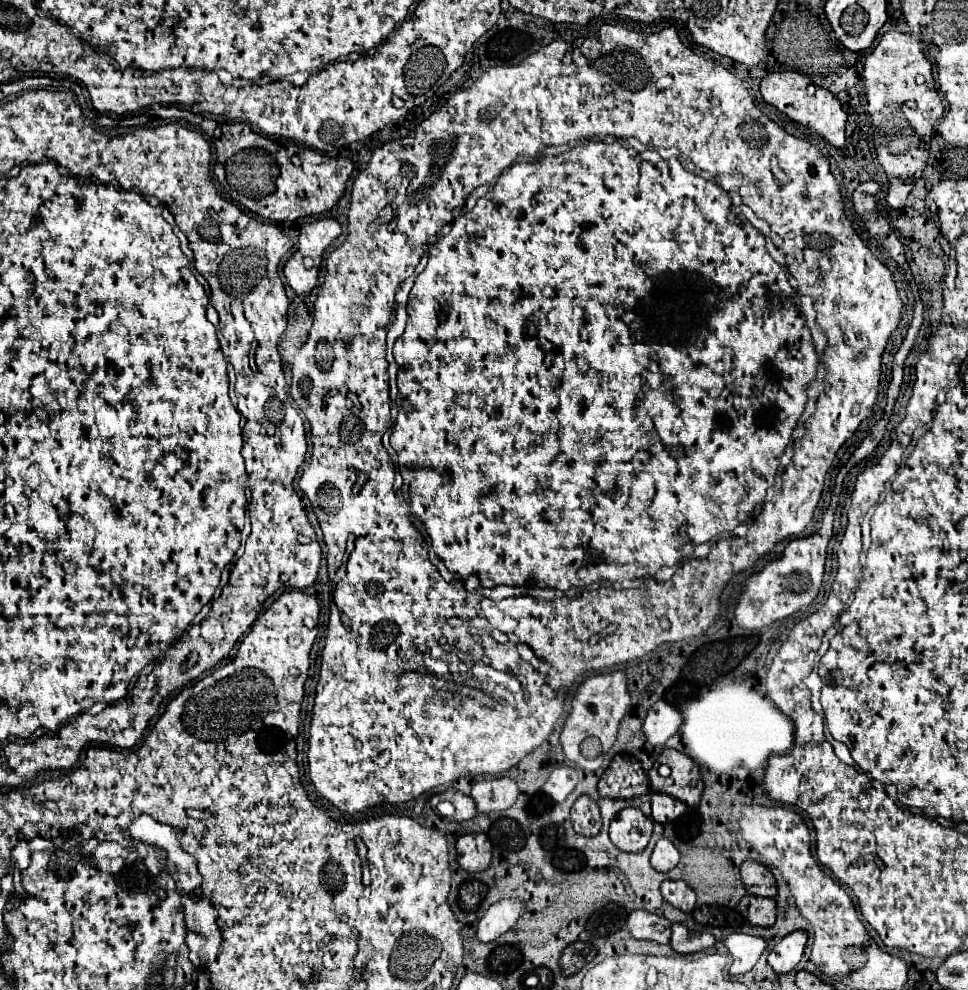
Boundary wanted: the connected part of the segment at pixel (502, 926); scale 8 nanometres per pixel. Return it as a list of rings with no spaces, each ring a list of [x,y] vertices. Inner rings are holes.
[[[503,898],[499,902],[495,902],[485,916],[479,920],[477,926],[477,938],[481,942],[493,942],[497,940],[501,934],[505,934],[507,930],[511,930],[517,920],[523,916],[527,904],[525,900],[517,900],[517,898]]]

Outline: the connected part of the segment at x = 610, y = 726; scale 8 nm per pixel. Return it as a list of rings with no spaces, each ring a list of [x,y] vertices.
[[[615,670],[615,672],[609,672],[609,674],[589,676],[579,686],[579,690],[577,690],[577,694],[573,698],[573,710],[567,716],[563,732],[561,732],[561,746],[563,746],[565,756],[583,770],[597,770],[601,766],[601,762],[599,760],[587,760],[585,756],[581,756],[579,746],[587,736],[597,736],[601,740],[601,744],[603,744],[603,752],[607,752],[613,746],[615,738],[617,738],[619,724],[625,718],[629,704],[631,704],[631,696],[629,696],[629,690],[627,690],[625,672]]]

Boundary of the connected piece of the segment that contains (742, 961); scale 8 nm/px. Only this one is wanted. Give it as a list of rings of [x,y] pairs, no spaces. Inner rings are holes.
[[[733,932],[731,936],[725,938],[725,946],[733,956],[731,974],[745,974],[755,966],[755,962],[767,948],[767,942],[763,938],[751,936],[751,934]]]

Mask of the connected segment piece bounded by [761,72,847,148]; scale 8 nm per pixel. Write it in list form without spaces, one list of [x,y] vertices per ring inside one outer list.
[[[775,72],[775,74],[767,74],[761,80],[761,94],[765,98],[765,102],[769,102],[771,106],[779,108],[783,114],[787,114],[791,120],[809,126],[811,130],[819,132],[827,142],[831,142],[833,146],[841,148],[845,144],[845,124],[847,124],[847,114],[841,106],[841,102],[825,88],[815,90],[815,94],[807,94],[807,86],[811,84],[811,80],[801,74],[801,72]]]

